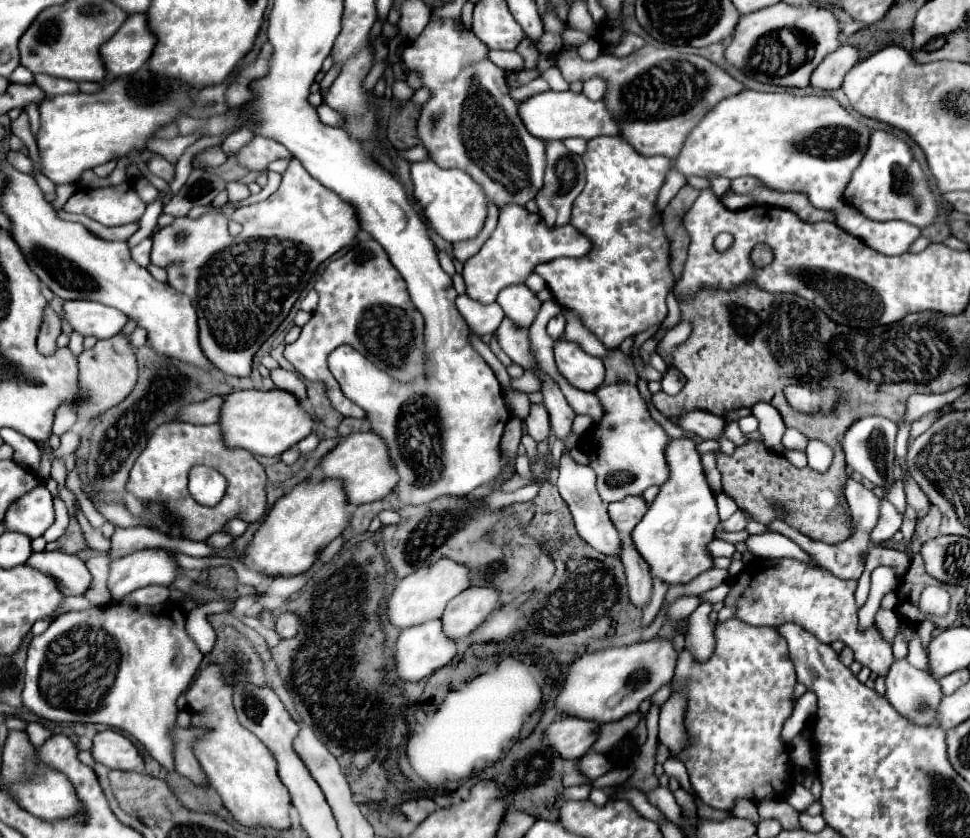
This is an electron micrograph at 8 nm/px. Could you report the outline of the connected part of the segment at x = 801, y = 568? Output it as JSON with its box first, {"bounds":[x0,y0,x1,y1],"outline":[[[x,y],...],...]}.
{"bounds":[724,559,894,677],"outline":[[[762,559],[732,579],[732,591],[724,603],[734,605],[738,609],[736,617],[754,627],[778,627],[790,621],[814,633],[824,643],[842,641],[854,651],[862,667],[886,677],[894,661],[892,645],[886,643],[874,627],[864,633],[858,631],[854,591],[856,581],[844,581],[821,567],[798,563],[796,559]]]}

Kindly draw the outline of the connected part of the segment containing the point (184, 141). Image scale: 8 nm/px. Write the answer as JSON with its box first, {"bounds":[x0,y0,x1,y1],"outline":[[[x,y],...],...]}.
{"bounds":[148,133,200,163],"outline":[[[192,133],[192,135],[188,135],[188,137],[176,137],[176,139],[170,139],[170,141],[152,137],[152,139],[148,141],[148,149],[150,149],[150,151],[158,151],[158,153],[164,155],[170,163],[176,163],[178,157],[182,155],[182,151],[184,151],[186,147],[190,147],[196,139],[200,139],[198,133]]]}

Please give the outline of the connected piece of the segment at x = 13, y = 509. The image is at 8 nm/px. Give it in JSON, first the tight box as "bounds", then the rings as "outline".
{"bounds":[4,479,54,539],"outline":[[[42,479],[42,485],[34,489],[34,493],[26,493],[26,497],[20,497],[18,503],[10,505],[4,523],[8,531],[18,531],[32,539],[46,533],[46,529],[54,523],[52,495],[46,489],[46,479]]]}

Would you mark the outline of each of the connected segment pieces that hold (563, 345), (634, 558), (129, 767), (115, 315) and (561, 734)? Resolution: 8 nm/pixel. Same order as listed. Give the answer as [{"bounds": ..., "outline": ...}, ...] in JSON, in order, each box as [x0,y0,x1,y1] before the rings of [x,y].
[{"bounds":[554,339,604,391],"outline":[[[558,339],[554,343],[556,367],[574,389],[594,391],[604,381],[604,363],[598,357],[588,355],[578,343]]]},{"bounds":[618,537,652,607],"outline":[[[630,537],[622,539],[622,545],[618,549],[618,557],[626,569],[630,601],[636,607],[646,607],[650,601],[650,593],[652,593],[652,575],[650,575],[646,561],[638,553],[638,549],[634,547]]]},{"bounds":[92,731,144,771],"outline":[[[102,731],[94,737],[92,755],[98,763],[110,767],[110,769],[122,769],[122,771],[136,771],[144,765],[142,755],[134,747],[130,739],[126,739],[118,731]]]},{"bounds":[64,301,128,339],"outline":[[[66,301],[64,317],[74,331],[98,339],[108,339],[120,333],[128,323],[128,317],[122,311],[100,305],[98,301]]]},{"bounds":[546,717,598,759],"outline":[[[560,717],[546,729],[546,741],[566,759],[580,759],[598,739],[598,723],[580,717]]]}]

